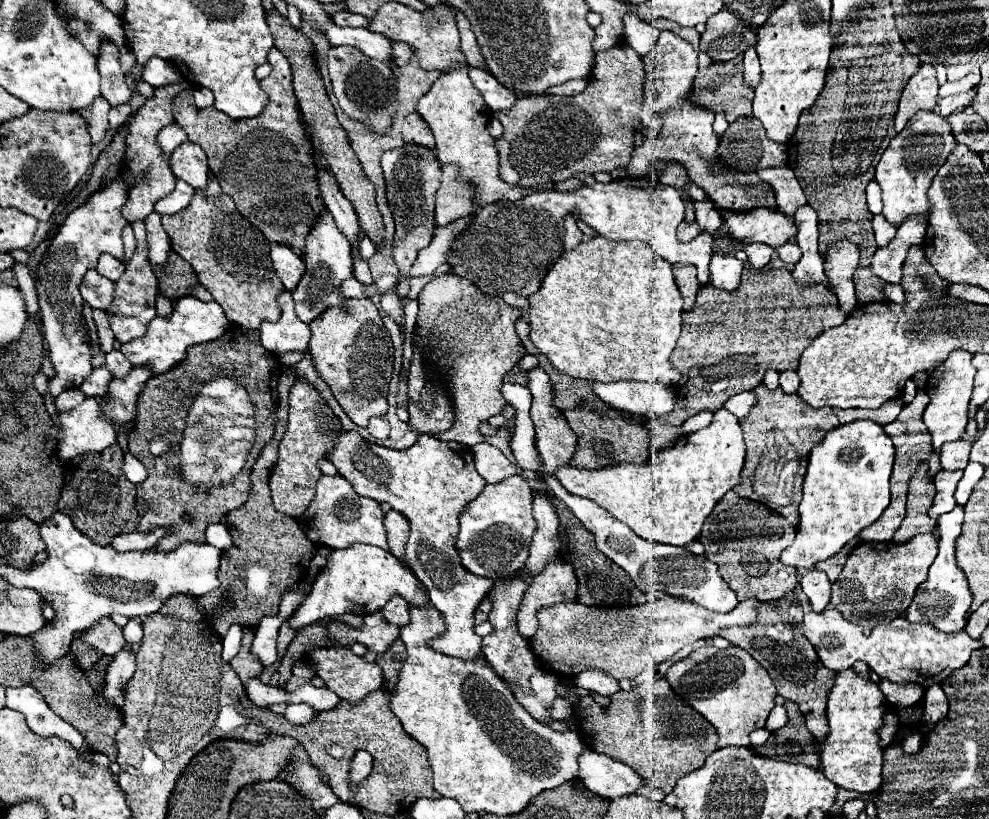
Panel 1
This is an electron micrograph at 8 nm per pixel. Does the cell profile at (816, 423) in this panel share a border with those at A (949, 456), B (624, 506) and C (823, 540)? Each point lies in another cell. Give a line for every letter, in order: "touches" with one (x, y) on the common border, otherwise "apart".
A: apart
B: touches (740, 426)
C: touches (823, 439)

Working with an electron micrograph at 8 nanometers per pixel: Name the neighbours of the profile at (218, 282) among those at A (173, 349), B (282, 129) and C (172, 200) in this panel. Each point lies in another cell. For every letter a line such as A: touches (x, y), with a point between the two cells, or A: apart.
A: touches (222, 310)
B: touches (238, 209)
C: touches (183, 207)

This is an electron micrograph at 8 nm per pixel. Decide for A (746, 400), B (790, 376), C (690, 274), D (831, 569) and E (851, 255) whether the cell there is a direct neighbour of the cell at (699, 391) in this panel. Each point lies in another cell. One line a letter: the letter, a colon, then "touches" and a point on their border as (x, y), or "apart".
A: touches (734, 395)
B: touches (788, 369)
C: touches (695, 300)
D: apart
E: touches (837, 300)

